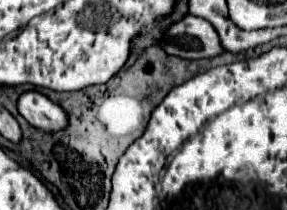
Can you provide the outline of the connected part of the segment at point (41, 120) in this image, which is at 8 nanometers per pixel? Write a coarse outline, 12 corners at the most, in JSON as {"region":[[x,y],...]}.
{"region":[[30,90],[18,100],[18,112],[42,132],[68,126],[62,106]]}

